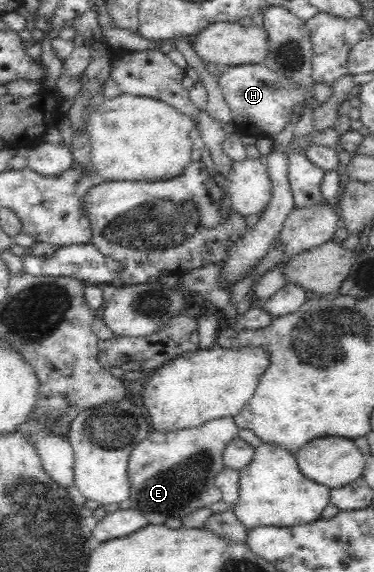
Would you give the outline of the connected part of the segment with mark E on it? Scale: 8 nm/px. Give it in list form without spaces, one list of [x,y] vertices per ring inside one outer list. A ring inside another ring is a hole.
[[[224,416],[210,419],[194,428],[182,428],[182,430],[170,430],[170,432],[150,430],[141,443],[133,445],[128,457],[127,473],[130,481],[128,506],[148,516],[148,520],[152,522],[150,516],[154,514],[181,519],[196,509],[209,507],[214,502],[222,500],[222,493],[216,487],[215,476],[226,467],[223,463],[224,447],[238,436],[238,429],[240,428],[232,416]]]

